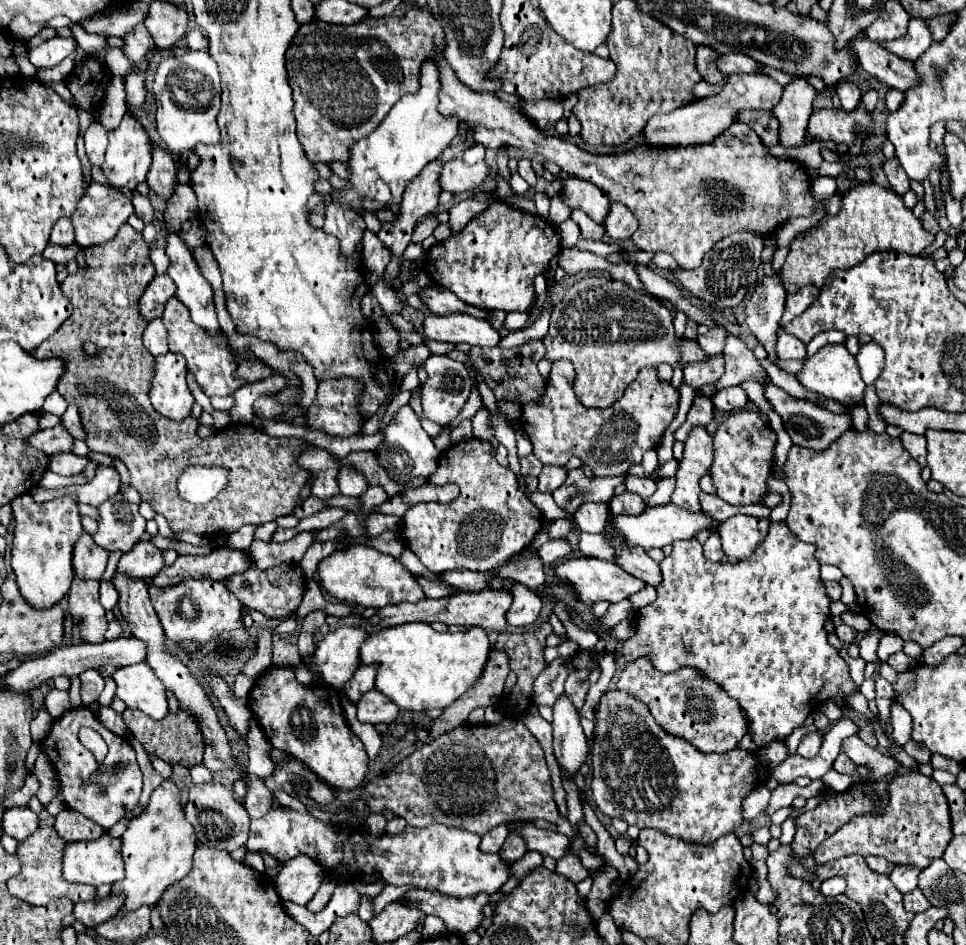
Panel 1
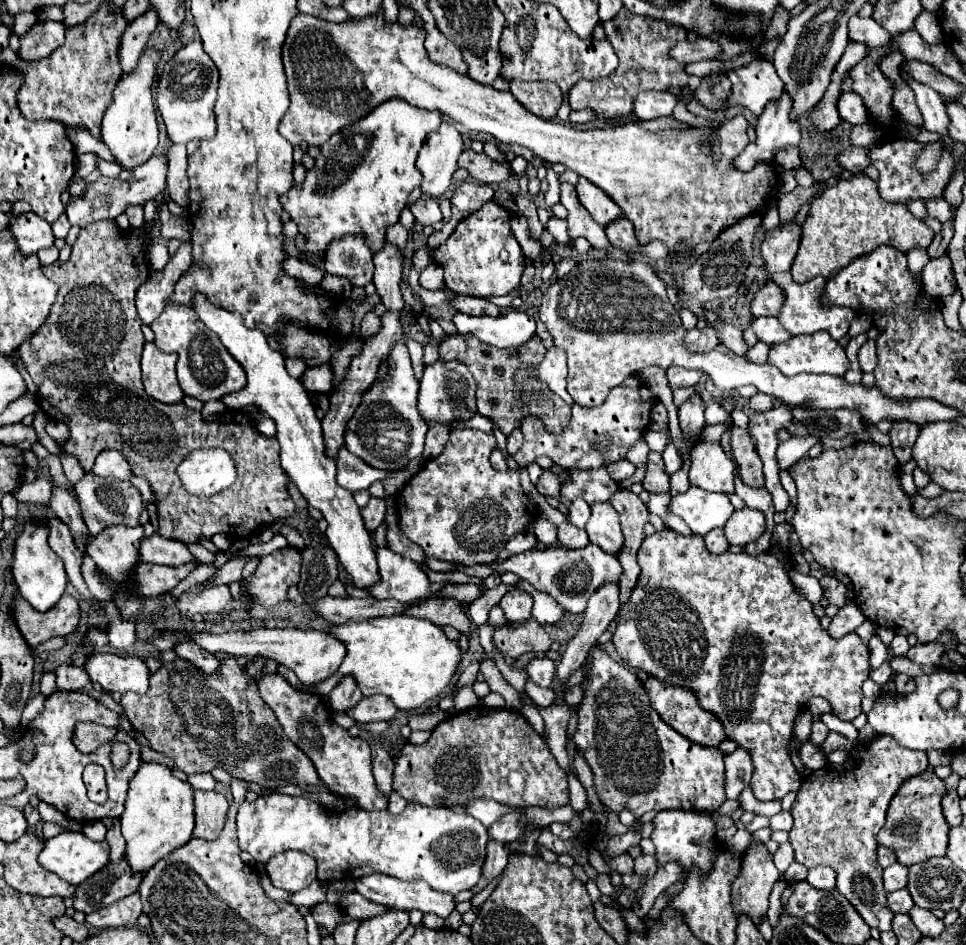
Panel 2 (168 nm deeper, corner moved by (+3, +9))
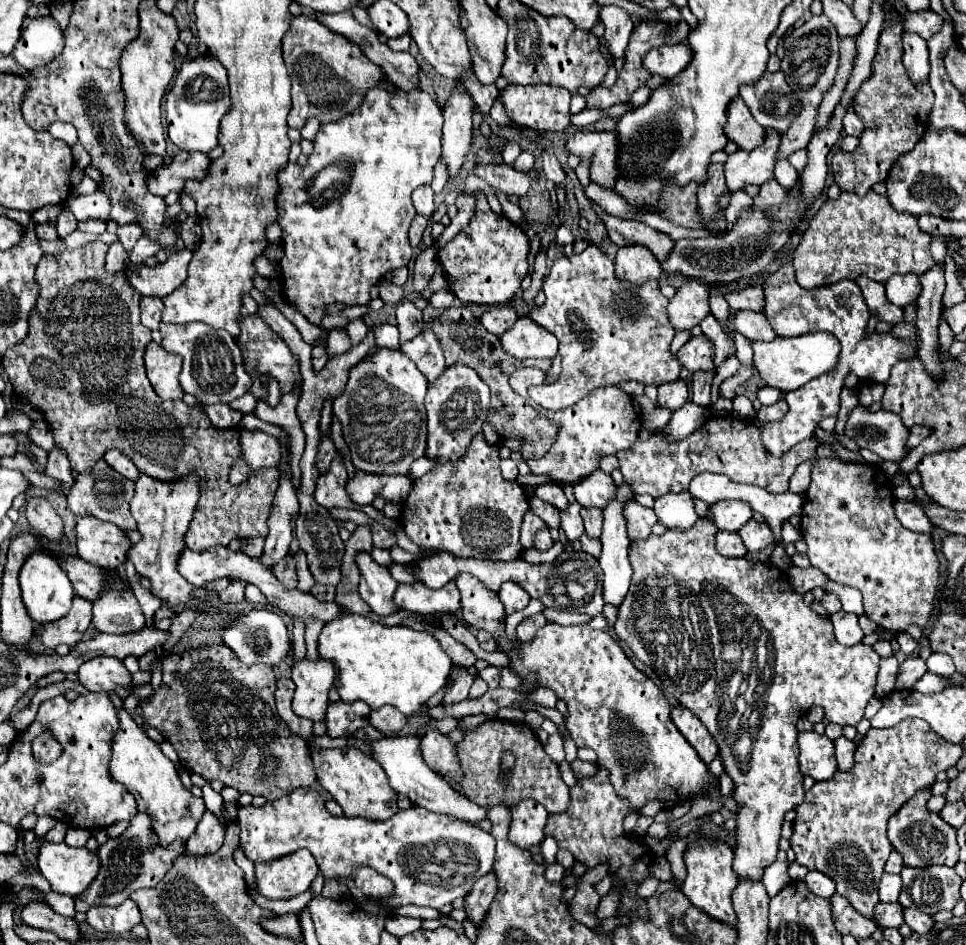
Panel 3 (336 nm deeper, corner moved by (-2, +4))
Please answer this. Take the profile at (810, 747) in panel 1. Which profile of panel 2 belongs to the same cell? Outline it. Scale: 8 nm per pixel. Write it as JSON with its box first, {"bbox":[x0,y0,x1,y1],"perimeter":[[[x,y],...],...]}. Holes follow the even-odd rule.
{"bbox":[810,720,828,744],"perimeter":[[[814,720],[810,740],[812,740],[814,744],[820,744],[820,742],[824,742],[824,738],[826,738],[826,736],[828,736],[828,728],[826,728],[826,724],[824,724],[822,720]]]}

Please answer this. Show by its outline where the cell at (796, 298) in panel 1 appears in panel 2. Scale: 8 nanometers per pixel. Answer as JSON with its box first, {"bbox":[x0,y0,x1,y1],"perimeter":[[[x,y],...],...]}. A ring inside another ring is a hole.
{"bbox":[750,282,784,316],"perimeter":[[[768,282],[754,294],[754,300],[750,302],[750,312],[752,316],[778,316],[782,304],[784,304],[782,290],[778,288],[778,284]]]}

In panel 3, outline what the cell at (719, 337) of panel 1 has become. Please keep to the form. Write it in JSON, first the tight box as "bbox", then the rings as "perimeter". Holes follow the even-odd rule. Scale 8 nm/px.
{"bbox":[677,335,715,371],"perimeter":[[[705,335],[691,337],[679,351],[677,351],[681,363],[689,371],[715,371],[715,359],[713,359],[713,345]]]}

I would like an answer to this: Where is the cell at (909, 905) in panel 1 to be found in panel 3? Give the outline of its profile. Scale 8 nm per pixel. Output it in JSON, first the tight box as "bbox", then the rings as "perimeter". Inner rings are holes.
{"bbox":[875,903,903,927],"perimeter":[[[879,903],[875,921],[879,927],[899,927],[903,923],[903,905],[895,903]]]}

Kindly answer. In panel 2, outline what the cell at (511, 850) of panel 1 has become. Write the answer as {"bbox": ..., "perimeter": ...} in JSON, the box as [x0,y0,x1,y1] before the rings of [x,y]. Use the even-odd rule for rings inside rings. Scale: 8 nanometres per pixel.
{"bbox":[482,840,510,882],"perimeter":[[[490,840],[488,842],[488,854],[486,854],[486,862],[484,862],[484,872],[482,876],[488,878],[490,882],[494,878],[498,878],[502,874],[502,870],[506,868],[506,862],[508,862],[508,854],[510,850],[506,850],[504,844],[496,842],[496,840]]]}

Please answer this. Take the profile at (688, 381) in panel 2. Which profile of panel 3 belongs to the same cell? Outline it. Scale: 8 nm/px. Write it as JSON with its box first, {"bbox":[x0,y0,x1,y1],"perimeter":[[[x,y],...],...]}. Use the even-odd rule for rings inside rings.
{"bbox":[659,379,689,409],"perimeter":[[[677,379],[667,385],[659,385],[659,407],[679,409],[689,401],[689,385],[683,379]]]}

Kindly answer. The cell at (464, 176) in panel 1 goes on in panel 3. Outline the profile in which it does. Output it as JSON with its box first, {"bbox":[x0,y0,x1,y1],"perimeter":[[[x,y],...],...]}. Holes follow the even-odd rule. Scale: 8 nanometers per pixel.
{"bbox":[475,163,531,197],"perimeter":[[[501,163],[501,165],[475,165],[475,175],[485,179],[493,189],[503,191],[507,195],[523,197],[531,185],[531,175],[521,173],[515,167]]]}

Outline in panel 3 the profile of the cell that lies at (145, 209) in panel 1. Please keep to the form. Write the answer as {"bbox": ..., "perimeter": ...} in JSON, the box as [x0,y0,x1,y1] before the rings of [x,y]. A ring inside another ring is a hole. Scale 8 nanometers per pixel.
{"bbox":[117,223,141,251],"perimeter":[[[125,223],[125,225],[121,225],[119,229],[117,229],[117,235],[119,235],[119,239],[121,239],[121,243],[123,243],[123,247],[127,249],[127,251],[131,251],[133,249],[133,245],[135,245],[135,241],[141,237],[141,225],[139,223]]]}

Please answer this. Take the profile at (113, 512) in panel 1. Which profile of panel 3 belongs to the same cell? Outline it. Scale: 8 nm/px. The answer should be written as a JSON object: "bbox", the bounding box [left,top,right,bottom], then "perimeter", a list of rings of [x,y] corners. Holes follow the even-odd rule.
{"bbox":[67,459,137,531],"perimeter":[[[101,459],[101,461],[97,461],[97,465],[93,467],[91,473],[75,477],[75,485],[73,485],[71,493],[67,495],[67,503],[77,517],[95,517],[101,521],[115,523],[123,531],[133,531],[133,529],[137,529],[137,523],[133,521],[133,517],[129,513],[129,503],[131,503],[133,495],[135,495],[135,483],[121,477],[117,471],[109,469],[109,465],[105,465],[105,461]]]}

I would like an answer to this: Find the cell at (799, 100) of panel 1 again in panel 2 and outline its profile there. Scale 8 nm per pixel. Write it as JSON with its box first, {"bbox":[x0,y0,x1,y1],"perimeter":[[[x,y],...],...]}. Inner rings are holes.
{"bbox":[734,94,800,172],"perimeter":[[[784,94],[780,100],[768,104],[756,122],[756,142],[750,142],[734,160],[734,168],[750,172],[756,164],[768,164],[772,170],[774,152],[788,144],[800,144],[800,124],[790,120],[792,98]]]}

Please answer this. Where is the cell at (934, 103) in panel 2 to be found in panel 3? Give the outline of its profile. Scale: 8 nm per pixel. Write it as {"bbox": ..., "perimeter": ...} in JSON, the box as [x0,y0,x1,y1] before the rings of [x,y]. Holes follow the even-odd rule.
{"bbox":[903,33,931,85],"perimeter":[[[903,33],[903,65],[907,69],[909,79],[915,85],[927,83],[931,65],[929,65],[929,49],[927,41],[917,37],[915,33]]]}

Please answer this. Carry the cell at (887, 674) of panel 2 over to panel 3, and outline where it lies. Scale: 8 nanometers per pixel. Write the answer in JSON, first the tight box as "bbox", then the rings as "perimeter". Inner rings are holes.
{"bbox":[875,657,899,699],"perimeter":[[[895,657],[881,659],[881,667],[879,667],[879,675],[877,675],[877,687],[875,687],[875,695],[879,699],[889,695],[891,691],[895,691],[897,673],[899,673],[899,663]]]}

